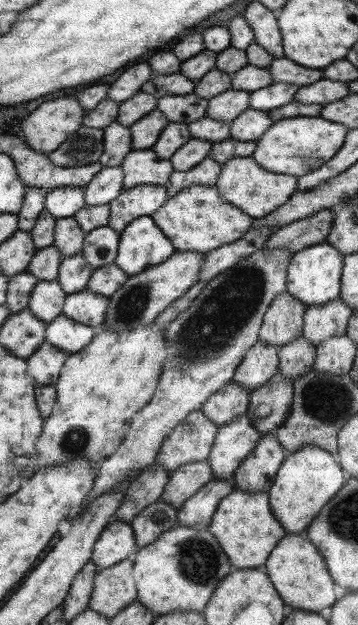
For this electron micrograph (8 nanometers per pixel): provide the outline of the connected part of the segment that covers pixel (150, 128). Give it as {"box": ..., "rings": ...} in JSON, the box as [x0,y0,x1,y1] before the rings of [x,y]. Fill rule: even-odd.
{"box":[128,107,168,150],"rings":[[[157,107],[133,122],[128,127],[131,131],[131,150],[150,148],[168,122]]]}

